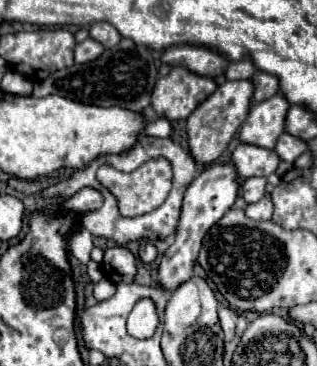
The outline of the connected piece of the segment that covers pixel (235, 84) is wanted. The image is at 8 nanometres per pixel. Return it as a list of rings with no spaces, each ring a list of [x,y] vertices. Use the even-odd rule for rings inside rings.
[[[225,81],[225,85],[217,87],[217,91],[207,97],[187,119],[187,137],[189,137],[189,153],[199,169],[207,169],[215,163],[223,151],[227,149],[229,141],[247,119],[249,105],[251,105],[253,83],[251,81]]]

